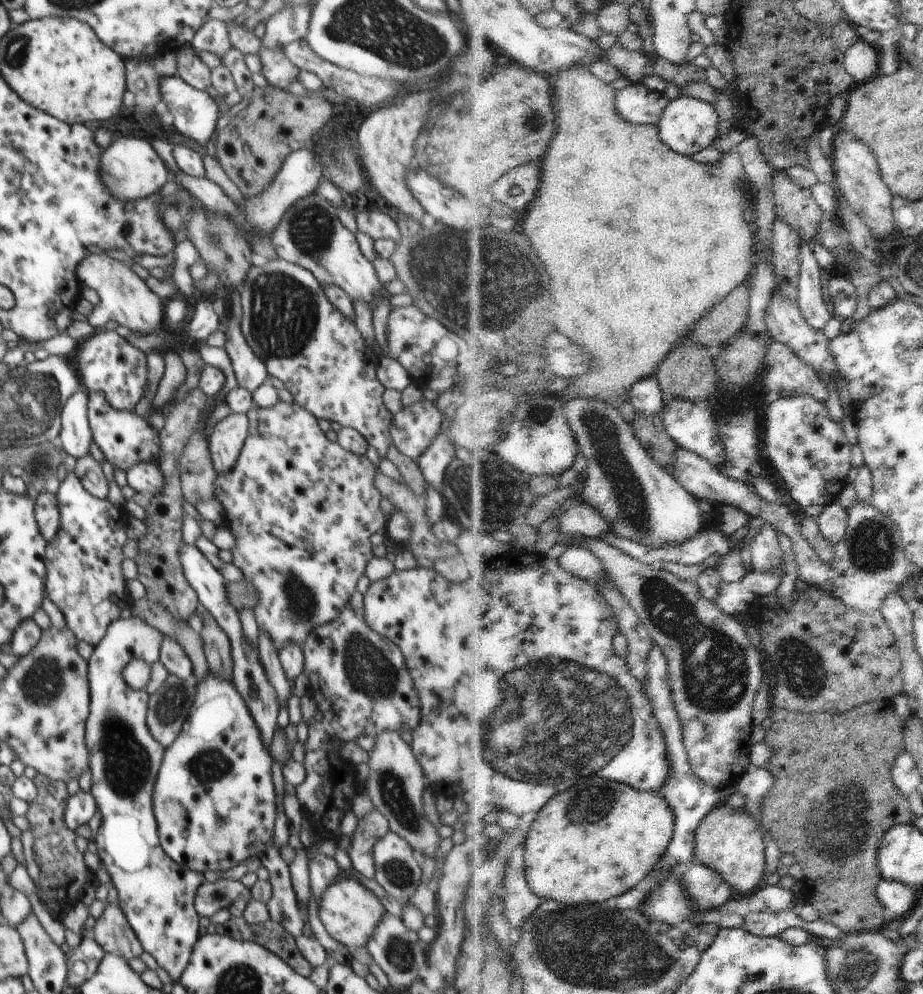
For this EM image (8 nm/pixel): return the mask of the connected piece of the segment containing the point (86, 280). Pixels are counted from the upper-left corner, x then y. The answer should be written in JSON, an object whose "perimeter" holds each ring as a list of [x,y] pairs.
{"perimeter":[[[108,255],[86,256],[78,268],[76,276],[82,282],[83,288],[88,286],[96,290],[100,302],[94,306],[88,323],[100,330],[108,322],[114,320],[119,325],[129,328],[136,334],[152,334],[162,329],[164,325],[164,301],[146,286],[145,280],[140,278],[127,264]]]}

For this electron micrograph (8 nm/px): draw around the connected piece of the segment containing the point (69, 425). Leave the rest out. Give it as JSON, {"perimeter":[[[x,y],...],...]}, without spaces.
{"perimeter":[[[85,390],[76,392],[68,398],[61,414],[60,447],[76,460],[90,454],[90,444],[94,442],[87,414],[88,401]]]}

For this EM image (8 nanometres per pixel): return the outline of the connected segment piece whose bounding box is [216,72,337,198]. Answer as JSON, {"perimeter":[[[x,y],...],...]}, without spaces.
{"perimeter":[[[261,72],[252,73],[252,82],[254,88],[250,92],[250,103],[232,117],[226,127],[219,130],[216,142],[216,159],[228,178],[238,186],[244,198],[262,194],[277,175],[286,158],[292,152],[306,148],[306,142],[337,114],[336,107],[322,96],[321,90],[311,91],[308,96],[298,96],[298,92],[292,94],[272,86]]]}

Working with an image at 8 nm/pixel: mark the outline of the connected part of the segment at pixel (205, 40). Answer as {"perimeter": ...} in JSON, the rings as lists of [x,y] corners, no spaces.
{"perimeter":[[[219,19],[206,21],[206,24],[196,32],[191,44],[194,46],[194,50],[198,50],[198,52],[207,50],[212,54],[216,54],[216,56],[220,56],[221,59],[228,50],[233,48],[228,26]]]}

